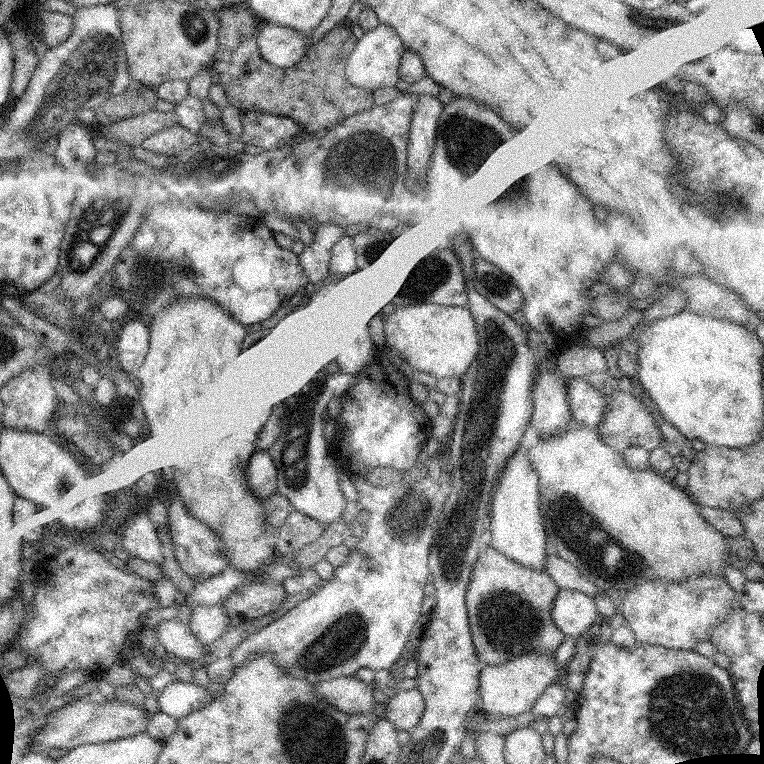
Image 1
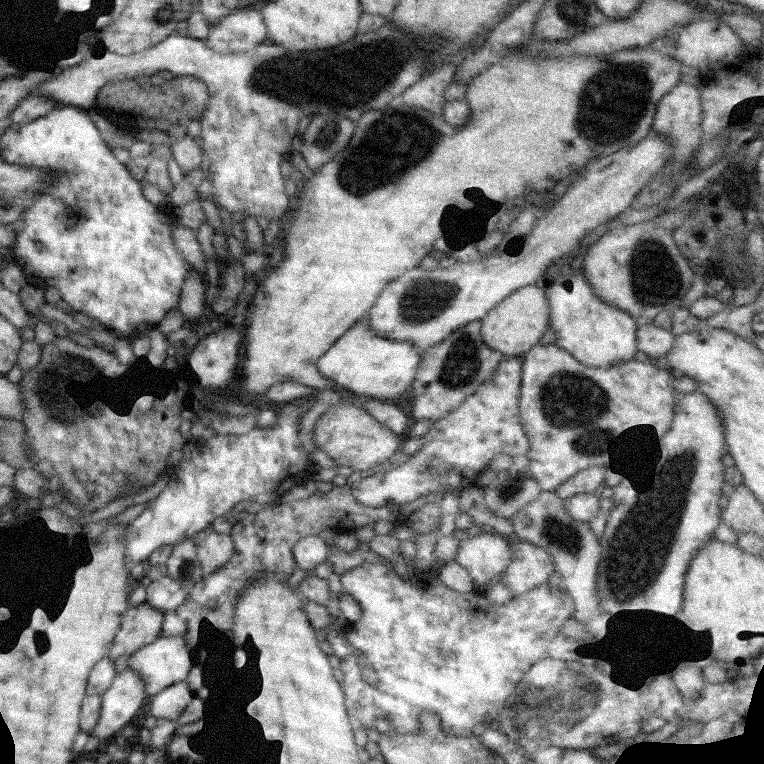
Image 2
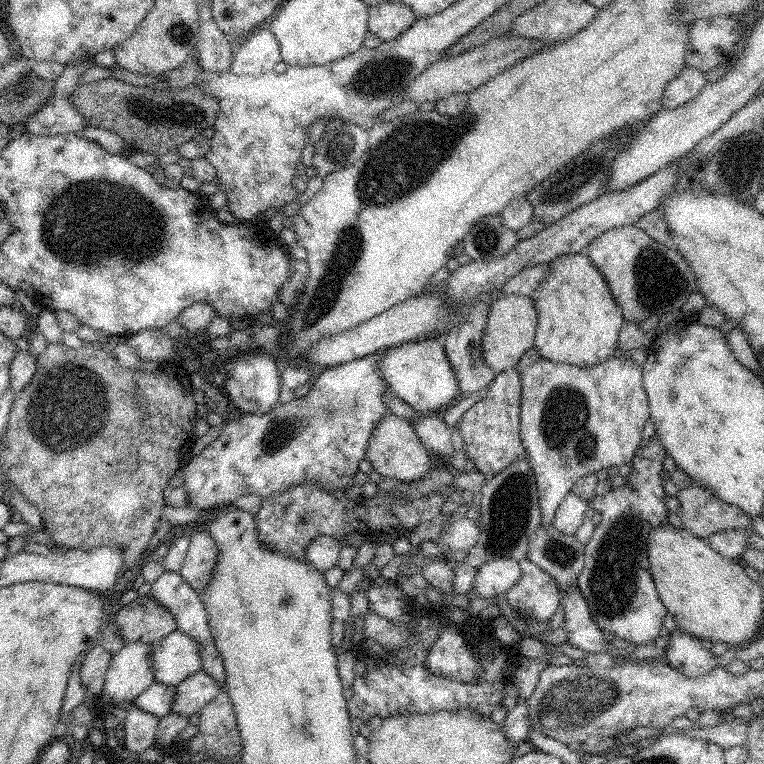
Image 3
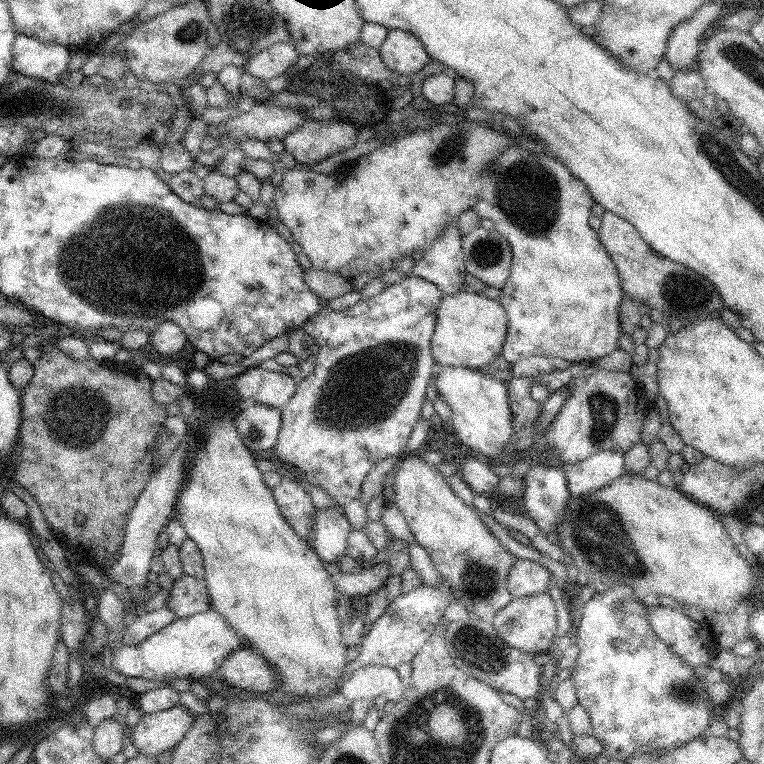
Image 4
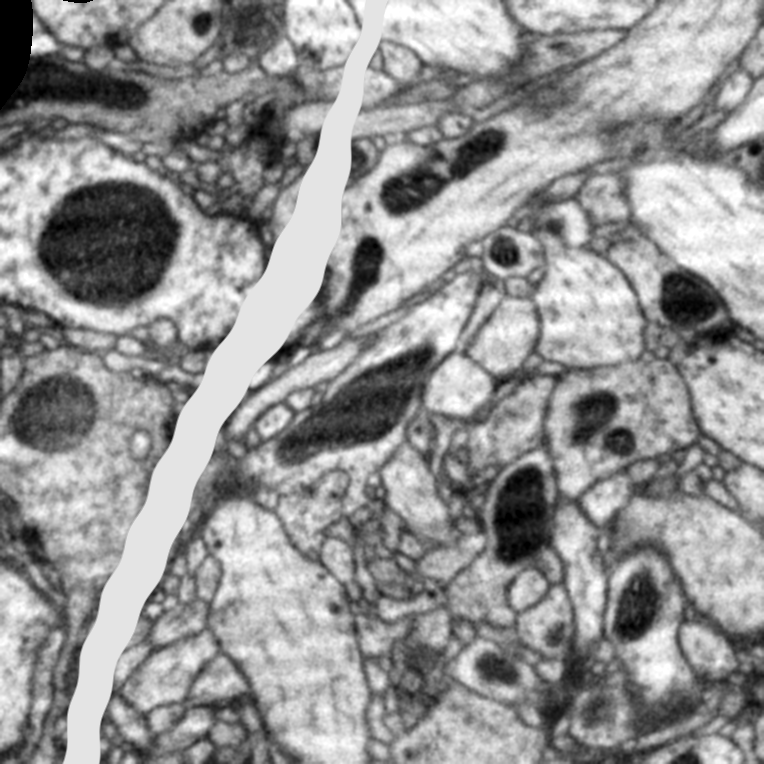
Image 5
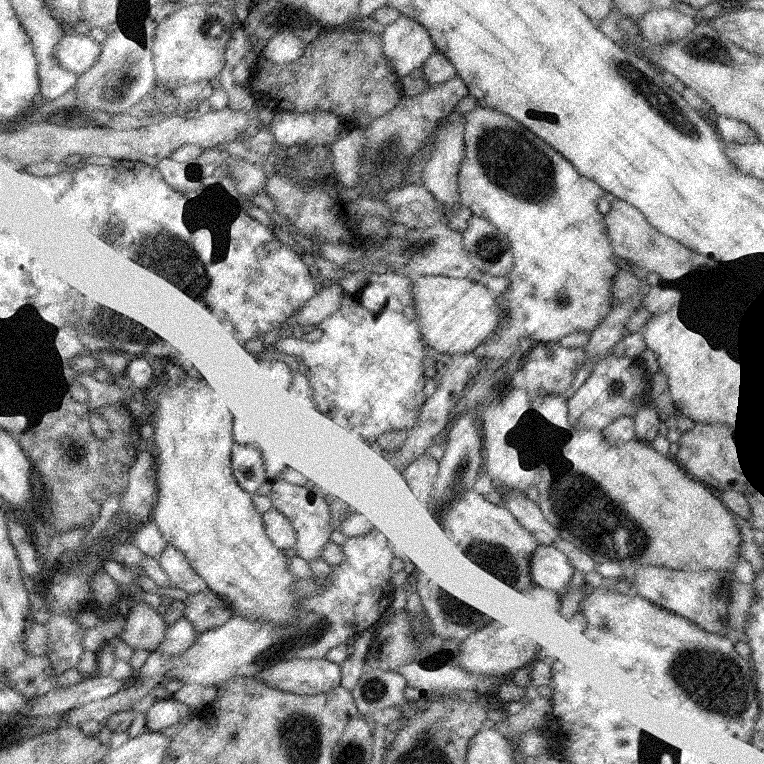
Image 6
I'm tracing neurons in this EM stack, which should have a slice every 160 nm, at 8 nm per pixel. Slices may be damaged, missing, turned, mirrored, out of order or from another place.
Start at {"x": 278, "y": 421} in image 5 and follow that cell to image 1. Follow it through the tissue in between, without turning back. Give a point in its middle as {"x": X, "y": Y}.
{"x": 260, "y": 471}

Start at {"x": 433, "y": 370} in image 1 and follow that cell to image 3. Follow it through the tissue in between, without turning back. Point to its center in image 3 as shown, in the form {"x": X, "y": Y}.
{"x": 510, "y": 327}

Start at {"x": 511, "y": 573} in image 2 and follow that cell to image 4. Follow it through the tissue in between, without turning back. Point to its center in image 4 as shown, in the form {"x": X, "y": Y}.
{"x": 527, "y": 624}

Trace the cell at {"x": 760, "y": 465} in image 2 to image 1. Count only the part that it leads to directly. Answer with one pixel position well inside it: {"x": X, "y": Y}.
{"x": 705, "y": 374}

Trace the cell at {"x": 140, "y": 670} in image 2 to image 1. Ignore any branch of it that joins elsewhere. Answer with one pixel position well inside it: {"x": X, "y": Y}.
{"x": 346, "y": 694}

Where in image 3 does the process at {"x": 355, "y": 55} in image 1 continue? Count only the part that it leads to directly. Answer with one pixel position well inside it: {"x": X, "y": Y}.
{"x": 386, "y": 21}

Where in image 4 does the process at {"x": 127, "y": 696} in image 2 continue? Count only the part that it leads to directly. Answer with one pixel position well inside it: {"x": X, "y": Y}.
{"x": 192, "y": 648}

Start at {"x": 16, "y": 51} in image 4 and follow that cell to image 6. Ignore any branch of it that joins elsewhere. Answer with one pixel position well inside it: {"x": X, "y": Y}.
{"x": 75, "y": 52}

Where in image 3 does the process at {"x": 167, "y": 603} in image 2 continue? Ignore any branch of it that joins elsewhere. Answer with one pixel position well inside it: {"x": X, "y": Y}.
{"x": 185, "y": 606}

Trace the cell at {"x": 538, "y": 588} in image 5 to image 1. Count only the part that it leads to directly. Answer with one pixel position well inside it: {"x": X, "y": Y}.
{"x": 572, "y": 614}

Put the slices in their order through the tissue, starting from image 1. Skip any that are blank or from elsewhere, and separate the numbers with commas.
1, 6, 4, 5, 3, 2

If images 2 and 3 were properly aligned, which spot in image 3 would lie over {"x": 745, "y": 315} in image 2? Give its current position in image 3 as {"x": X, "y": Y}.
{"x": 726, "y": 316}

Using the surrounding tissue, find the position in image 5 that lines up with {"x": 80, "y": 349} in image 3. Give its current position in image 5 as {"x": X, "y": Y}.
{"x": 66, "y": 350}

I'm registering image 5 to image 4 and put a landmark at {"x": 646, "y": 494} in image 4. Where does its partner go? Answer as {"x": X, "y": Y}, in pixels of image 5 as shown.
{"x": 675, "y": 491}

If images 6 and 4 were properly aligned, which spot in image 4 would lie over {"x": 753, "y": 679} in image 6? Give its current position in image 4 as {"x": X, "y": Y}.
{"x": 724, "y": 697}

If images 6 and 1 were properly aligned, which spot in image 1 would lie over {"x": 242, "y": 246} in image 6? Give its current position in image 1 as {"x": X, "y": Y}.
{"x": 238, "y": 238}

